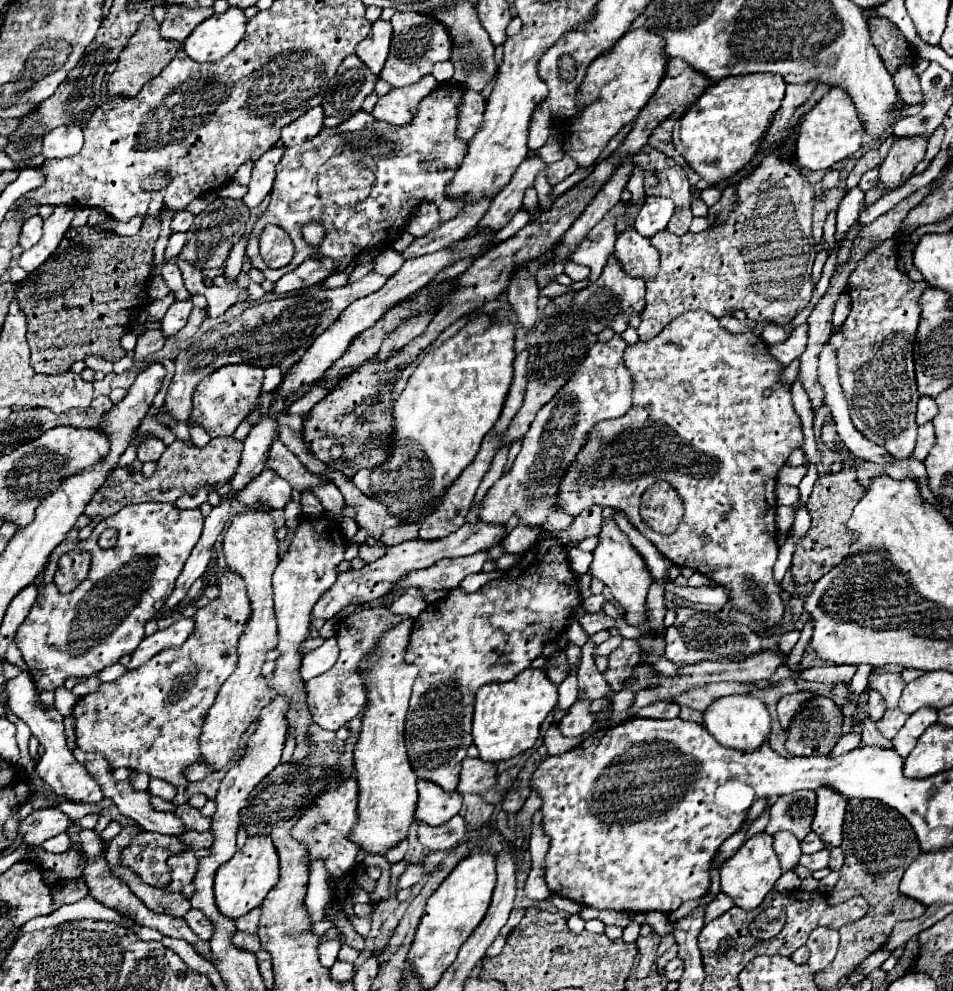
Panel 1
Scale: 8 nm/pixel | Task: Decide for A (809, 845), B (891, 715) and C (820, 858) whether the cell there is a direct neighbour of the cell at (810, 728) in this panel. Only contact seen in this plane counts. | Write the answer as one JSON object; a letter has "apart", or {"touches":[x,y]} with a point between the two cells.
{"A":"apart","B":"apart","C":"apart"}

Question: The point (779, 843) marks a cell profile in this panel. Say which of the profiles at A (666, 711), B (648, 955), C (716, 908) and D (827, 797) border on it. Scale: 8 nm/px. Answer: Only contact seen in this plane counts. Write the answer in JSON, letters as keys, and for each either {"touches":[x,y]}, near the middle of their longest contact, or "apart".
{"A":"apart","B":"apart","C":"apart","D":"apart"}

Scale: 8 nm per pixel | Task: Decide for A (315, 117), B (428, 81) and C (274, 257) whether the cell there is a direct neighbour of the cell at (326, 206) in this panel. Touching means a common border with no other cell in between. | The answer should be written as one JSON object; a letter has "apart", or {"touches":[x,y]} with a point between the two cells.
{"A":{"touches":[306,141]},"B":{"touches":[415,112]},"C":{"touches":[289,237]}}

